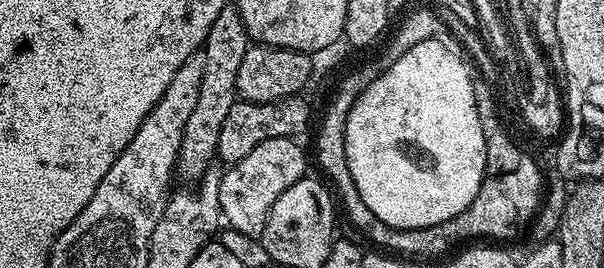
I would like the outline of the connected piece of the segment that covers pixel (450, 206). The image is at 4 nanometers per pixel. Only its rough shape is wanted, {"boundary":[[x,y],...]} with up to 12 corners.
{"boundary":[[443,42],[353,102],[345,154],[390,228],[469,206],[473,75]]}

